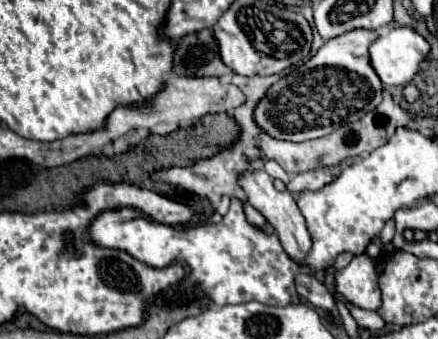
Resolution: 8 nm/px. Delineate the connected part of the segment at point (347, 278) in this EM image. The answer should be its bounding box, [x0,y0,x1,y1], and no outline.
[335,252,381,310]

